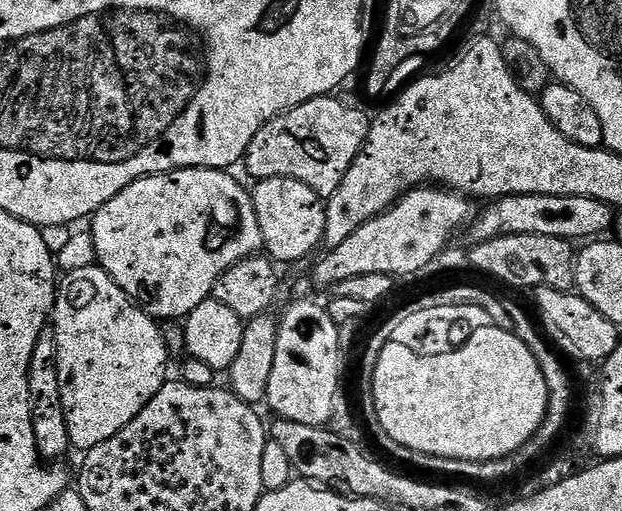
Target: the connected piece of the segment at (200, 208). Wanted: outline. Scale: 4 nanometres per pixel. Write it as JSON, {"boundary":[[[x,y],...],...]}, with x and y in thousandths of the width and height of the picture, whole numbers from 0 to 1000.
{"boundary":[[[280,331],[275,339],[252,339],[248,346],[227,346],[214,354],[185,389],[178,389],[170,401],[151,417],[146,427],[146,454],[153,468],[153,491],[156,493],[156,519],[167,534],[178,538],[182,548],[204,579],[225,601],[235,616],[259,632],[278,632],[286,624],[302,620],[320,593],[338,587],[342,579],[346,554],[378,515],[384,515],[392,503],[405,503],[418,497],[423,487],[423,460],[416,452],[416,429],[410,421],[407,387],[399,368],[392,370],[384,356],[375,348],[373,337],[360,331]]]}

